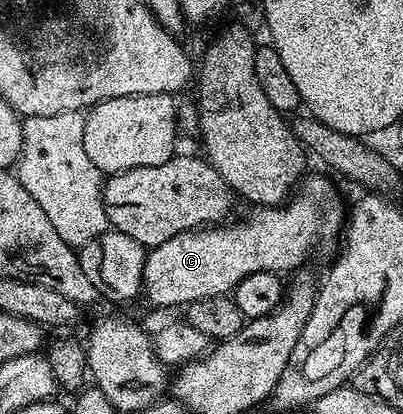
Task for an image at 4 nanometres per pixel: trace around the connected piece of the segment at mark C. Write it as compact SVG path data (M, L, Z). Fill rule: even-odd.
M316 174L305 177L298 189L281 206L261 206L251 211L249 218L241 222L229 221L227 224L213 224L207 228L187 230L166 244L151 247L144 256L143 297L148 297L156 306L187 307L189 302L197 302L219 294L231 295L246 276L254 272L270 270L273 272L295 272L305 265L315 246L324 246L336 237L341 237L346 222L346 210L340 207L340 194L328 178Z

